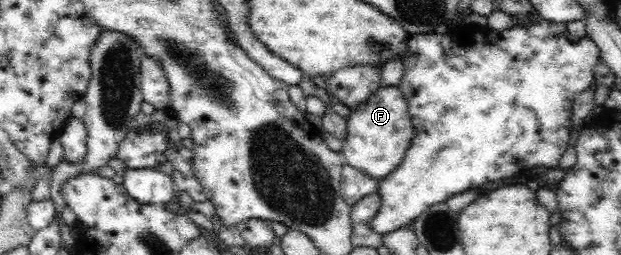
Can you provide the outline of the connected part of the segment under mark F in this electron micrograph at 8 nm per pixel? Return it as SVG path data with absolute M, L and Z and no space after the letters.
M386 85L376 88L362 103L349 109L349 114L344 118L344 137L339 153L349 166L379 180L387 176L388 172L391 172L401 162L412 137L412 124L409 120L405 99L401 96L397 86Z

